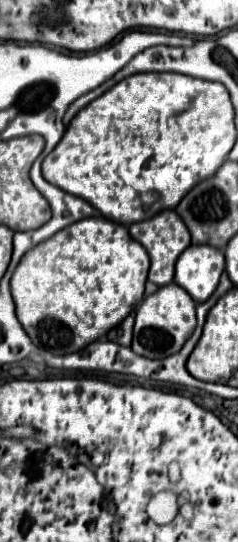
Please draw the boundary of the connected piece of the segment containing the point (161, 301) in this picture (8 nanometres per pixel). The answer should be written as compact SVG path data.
M168 284L158 288L154 294L144 298L140 308L136 310L132 350L146 358L166 358L170 354L176 354L184 346L188 336L194 332L194 326L196 326L194 308L196 308L196 302L178 284Z

